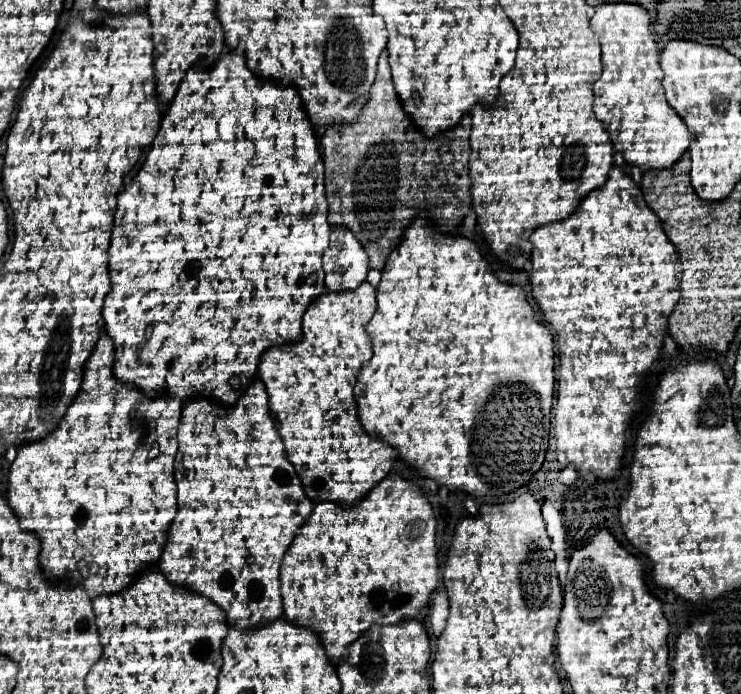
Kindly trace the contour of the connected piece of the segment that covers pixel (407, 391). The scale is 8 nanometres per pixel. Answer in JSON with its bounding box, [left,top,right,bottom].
[355,216,555,502]

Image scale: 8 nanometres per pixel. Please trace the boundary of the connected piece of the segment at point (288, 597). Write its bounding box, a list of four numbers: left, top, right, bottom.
[281,474,439,666]

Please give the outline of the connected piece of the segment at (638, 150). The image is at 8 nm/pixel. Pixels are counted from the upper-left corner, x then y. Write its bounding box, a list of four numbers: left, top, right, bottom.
[591,2,691,170]

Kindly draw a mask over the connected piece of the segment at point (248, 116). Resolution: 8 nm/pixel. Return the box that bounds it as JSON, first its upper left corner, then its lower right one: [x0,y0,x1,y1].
[103,50,331,406]

